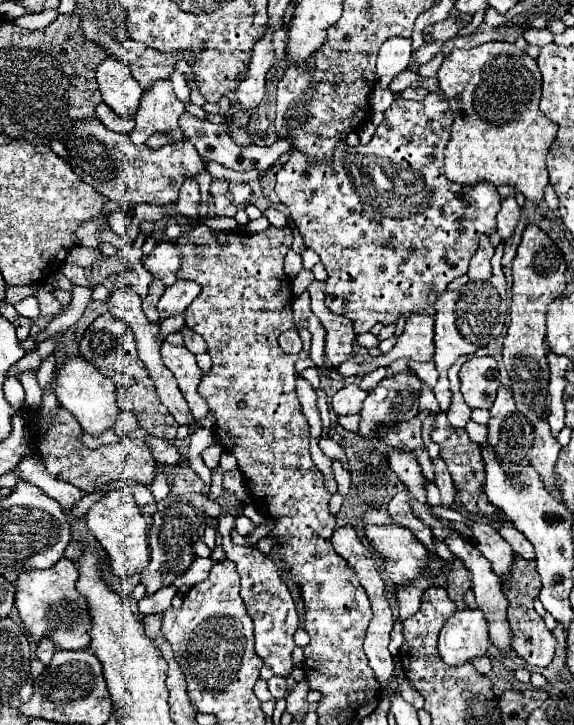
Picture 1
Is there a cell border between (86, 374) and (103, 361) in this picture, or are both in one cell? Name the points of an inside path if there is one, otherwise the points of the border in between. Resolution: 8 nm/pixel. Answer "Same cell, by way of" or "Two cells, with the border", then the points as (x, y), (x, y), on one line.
Two cells, with the border (79, 356), (96, 367), (102, 375), (112, 380), (117, 393), (117, 404), (121, 411)

